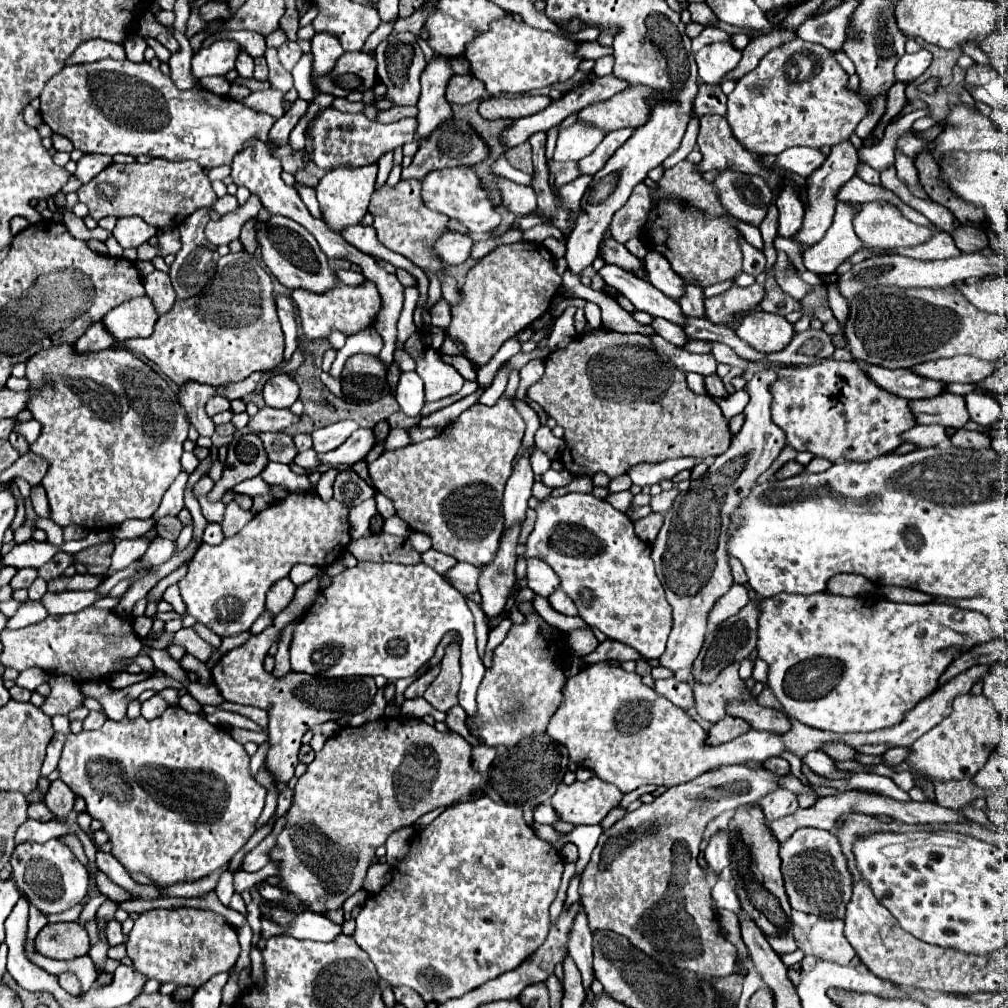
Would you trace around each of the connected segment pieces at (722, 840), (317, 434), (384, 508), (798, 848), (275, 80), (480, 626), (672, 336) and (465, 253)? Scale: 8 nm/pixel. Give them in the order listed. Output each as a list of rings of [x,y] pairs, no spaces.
[[[717,831],[711,839],[709,845],[705,847],[705,859],[709,867],[715,873],[721,873],[725,865],[731,863],[731,843],[729,843],[729,833],[727,831]]]
[[[351,419],[347,421],[339,421],[339,423],[333,423],[333,425],[327,425],[327,427],[321,427],[321,429],[315,429],[311,433],[313,437],[313,449],[317,453],[327,453],[327,451],[333,451],[335,447],[339,447],[355,429],[359,429],[359,425]]]
[[[375,495],[375,501],[377,501],[377,511],[379,511],[379,515],[383,517],[383,519],[389,519],[389,517],[393,517],[395,515],[395,509],[393,509],[393,503],[387,499],[387,497],[383,497],[383,495]]]
[[[801,829],[781,845],[781,873],[785,881],[785,891],[793,909],[817,915],[821,919],[843,919],[845,905],[851,899],[853,877],[847,869],[847,857],[841,851],[839,839],[829,831],[821,829]]]
[[[267,49],[265,51],[265,59],[269,65],[269,81],[273,85],[273,89],[279,89],[283,93],[287,93],[293,87],[293,77],[287,69],[283,69],[283,65],[277,59],[277,49]]]
[[[463,595],[463,597],[465,597],[465,601],[467,601],[467,605],[469,605],[469,609],[471,609],[473,617],[475,617],[475,635],[477,635],[477,649],[479,649],[479,653],[481,653],[481,657],[483,657],[483,653],[485,653],[485,645],[487,645],[487,637],[489,637],[487,619],[485,619],[485,613],[479,609],[479,605],[477,605],[473,599],[469,599],[467,595]]]
[[[657,317],[651,327],[653,327],[663,339],[667,339],[669,343],[673,343],[673,345],[677,345],[677,347],[685,347],[687,341],[689,341],[689,337],[687,337],[687,333],[683,331],[683,327],[673,325],[673,323],[665,321],[665,319],[659,319],[659,317]]]
[[[443,233],[437,241],[435,241],[435,253],[441,259],[443,267],[451,267],[451,265],[459,265],[469,257],[469,251],[473,247],[473,241],[467,235],[461,233]]]

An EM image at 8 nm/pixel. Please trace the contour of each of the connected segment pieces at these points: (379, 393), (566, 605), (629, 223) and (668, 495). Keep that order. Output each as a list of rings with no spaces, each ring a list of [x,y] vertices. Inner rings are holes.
[[[357,353],[351,355],[343,367],[339,389],[337,379],[329,373],[321,375],[323,385],[335,395],[351,403],[371,403],[381,399],[387,393],[387,379],[385,379],[385,363],[379,357]]]
[[[563,589],[555,591],[555,593],[549,597],[549,603],[551,603],[551,607],[553,607],[555,611],[559,611],[559,613],[563,613],[563,615],[577,615],[575,603],[571,601],[571,597],[569,597]]]
[[[639,183],[627,203],[615,213],[611,221],[611,237],[619,243],[625,243],[631,237],[639,237],[643,225],[647,223],[651,199],[649,199],[649,187],[645,183]]]
[[[673,487],[671,491],[663,491],[657,497],[651,497],[651,509],[657,511],[657,513],[665,513],[673,505],[673,501],[675,501],[677,495],[678,491]]]

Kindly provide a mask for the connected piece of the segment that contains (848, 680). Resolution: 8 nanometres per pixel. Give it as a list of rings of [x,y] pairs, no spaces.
[[[827,591],[823,593],[815,593],[811,597],[799,597],[799,595],[787,595],[787,593],[779,593],[775,597],[763,599],[759,605],[759,627],[757,627],[757,653],[759,659],[763,659],[769,665],[769,687],[773,689],[775,697],[779,699],[779,703],[783,705],[785,713],[793,719],[797,719],[803,725],[809,725],[813,729],[823,729],[823,731],[833,731],[839,735],[845,733],[859,733],[859,731],[877,731],[877,729],[885,729],[891,725],[897,725],[903,721],[905,713],[911,711],[919,701],[923,701],[925,697],[929,697],[937,687],[939,687],[939,677],[943,675],[943,671],[953,663],[955,657],[959,657],[961,653],[973,649],[979,643],[987,643],[991,639],[997,639],[999,635],[993,633],[991,623],[985,615],[977,613],[977,611],[963,611],[963,619],[961,621],[953,621],[951,615],[961,611],[955,605],[949,603],[927,603],[927,605],[907,605],[907,603],[893,603],[887,601],[885,597],[867,597],[865,601],[859,597],[839,597],[839,595],[831,595]]]

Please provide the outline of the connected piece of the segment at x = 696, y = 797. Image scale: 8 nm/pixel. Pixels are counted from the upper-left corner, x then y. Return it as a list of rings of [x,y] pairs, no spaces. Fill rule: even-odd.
[[[743,765],[719,767],[715,771],[699,775],[695,781],[675,785],[663,795],[655,797],[651,805],[641,805],[629,811],[613,827],[605,829],[593,849],[591,861],[581,875],[579,895],[581,905],[587,915],[591,933],[615,931],[625,935],[637,949],[649,957],[657,957],[667,965],[675,965],[685,971],[693,971],[707,977],[727,977],[739,971],[739,953],[733,943],[729,943],[719,927],[717,913],[711,907],[711,887],[707,883],[705,871],[697,863],[699,845],[703,839],[705,825],[727,809],[737,809],[741,805],[751,805],[759,797],[777,789],[777,775],[761,769],[749,769]]]

